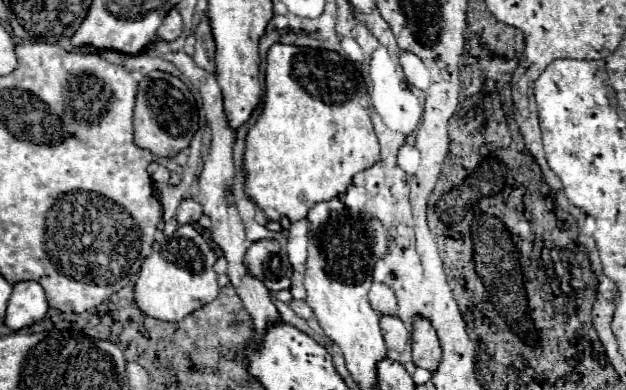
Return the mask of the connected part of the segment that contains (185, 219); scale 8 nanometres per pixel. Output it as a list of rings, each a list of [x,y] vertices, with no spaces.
[[[186,198],[176,208],[176,220],[178,224],[194,224],[202,216],[202,208],[194,198]]]

